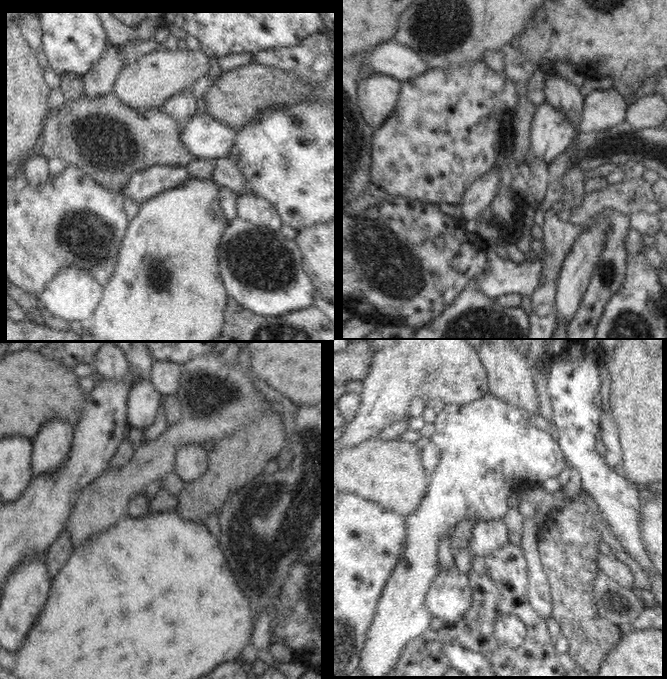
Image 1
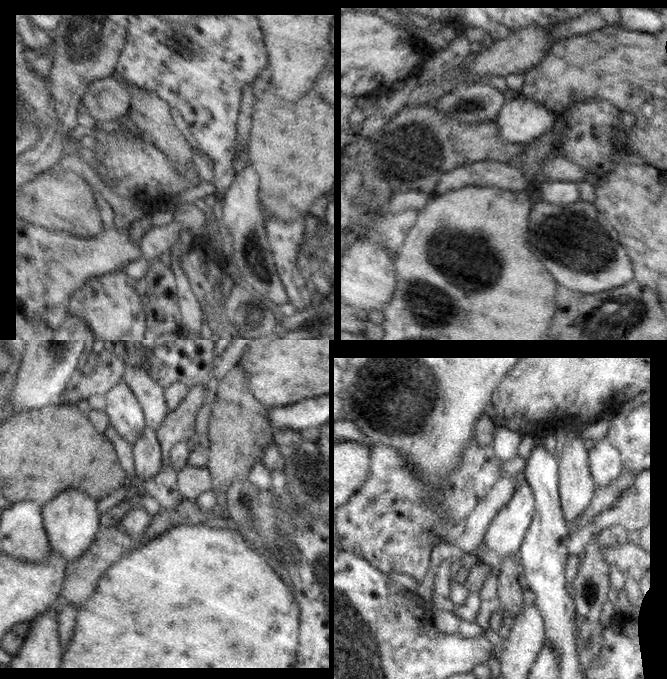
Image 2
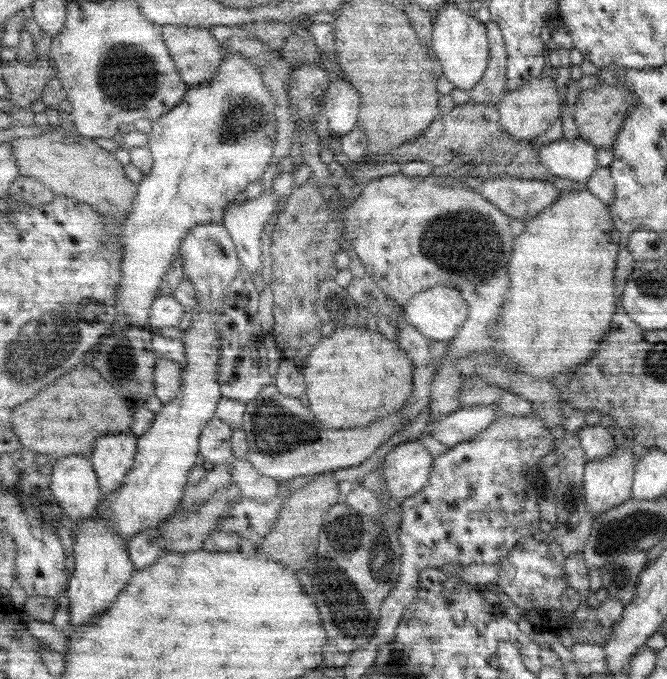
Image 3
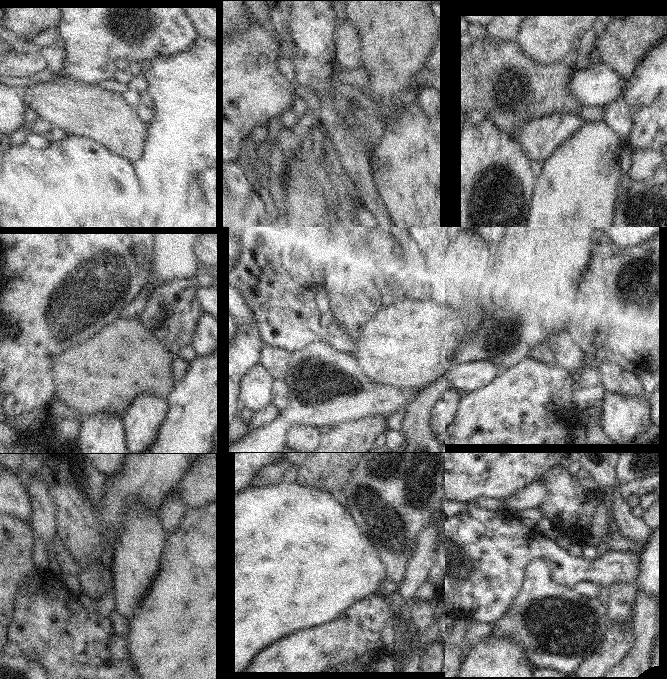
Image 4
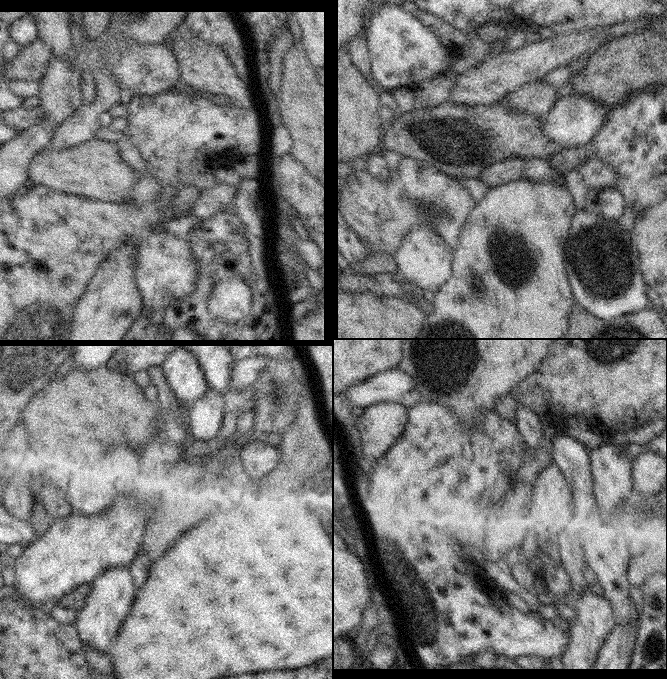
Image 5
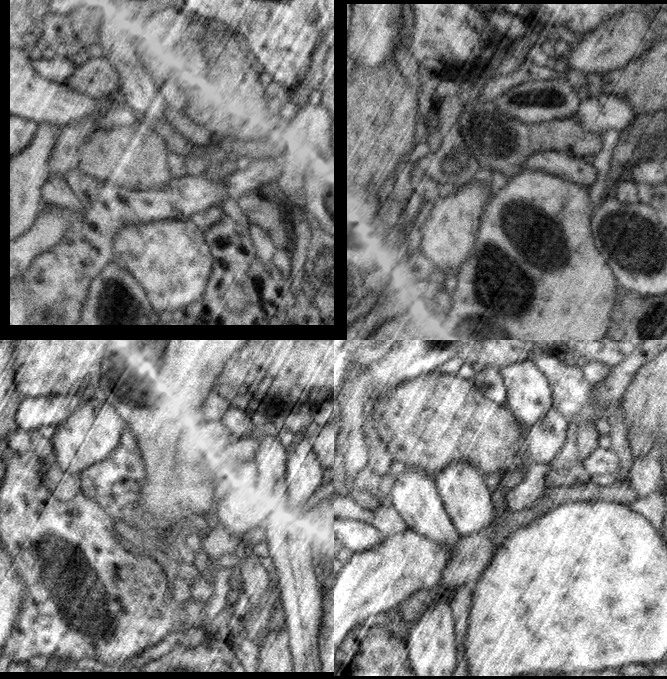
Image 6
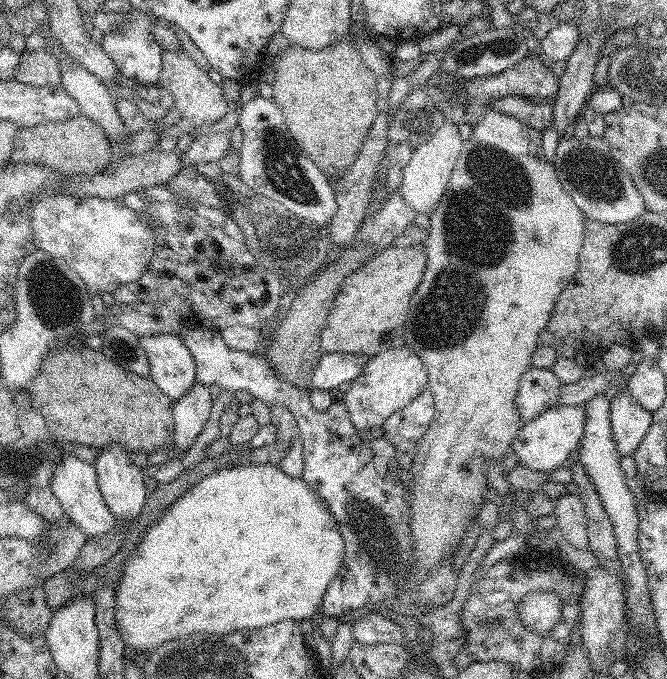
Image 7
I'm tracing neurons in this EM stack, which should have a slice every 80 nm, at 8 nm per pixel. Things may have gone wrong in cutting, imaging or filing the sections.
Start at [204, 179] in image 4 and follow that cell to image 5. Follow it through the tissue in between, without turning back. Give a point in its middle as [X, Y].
[213, 201]

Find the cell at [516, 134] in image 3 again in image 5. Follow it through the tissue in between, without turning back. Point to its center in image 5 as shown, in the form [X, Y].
[484, 84]

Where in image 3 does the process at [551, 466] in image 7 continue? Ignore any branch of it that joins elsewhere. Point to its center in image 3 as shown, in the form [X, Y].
[609, 482]

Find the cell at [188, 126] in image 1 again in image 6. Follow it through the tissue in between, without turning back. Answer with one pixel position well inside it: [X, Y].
[596, 114]

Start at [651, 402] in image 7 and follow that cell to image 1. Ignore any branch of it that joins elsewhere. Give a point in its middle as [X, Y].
[650, 112]

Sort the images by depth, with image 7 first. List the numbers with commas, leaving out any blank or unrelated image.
7, 6, 2, 5, 1, 4, 3

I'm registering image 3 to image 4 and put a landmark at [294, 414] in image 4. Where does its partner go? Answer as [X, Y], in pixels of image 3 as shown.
[254, 467]

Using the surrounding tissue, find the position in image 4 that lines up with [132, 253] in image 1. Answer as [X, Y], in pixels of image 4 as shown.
[534, 215]

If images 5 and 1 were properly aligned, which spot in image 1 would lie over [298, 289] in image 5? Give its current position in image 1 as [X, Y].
[627, 611]

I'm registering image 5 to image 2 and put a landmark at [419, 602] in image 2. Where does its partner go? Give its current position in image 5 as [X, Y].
[481, 570]

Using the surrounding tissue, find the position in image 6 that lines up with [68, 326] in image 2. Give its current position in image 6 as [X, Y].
[116, 266]

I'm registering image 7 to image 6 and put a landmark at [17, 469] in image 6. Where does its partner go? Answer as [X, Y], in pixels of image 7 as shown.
[318, 431]

